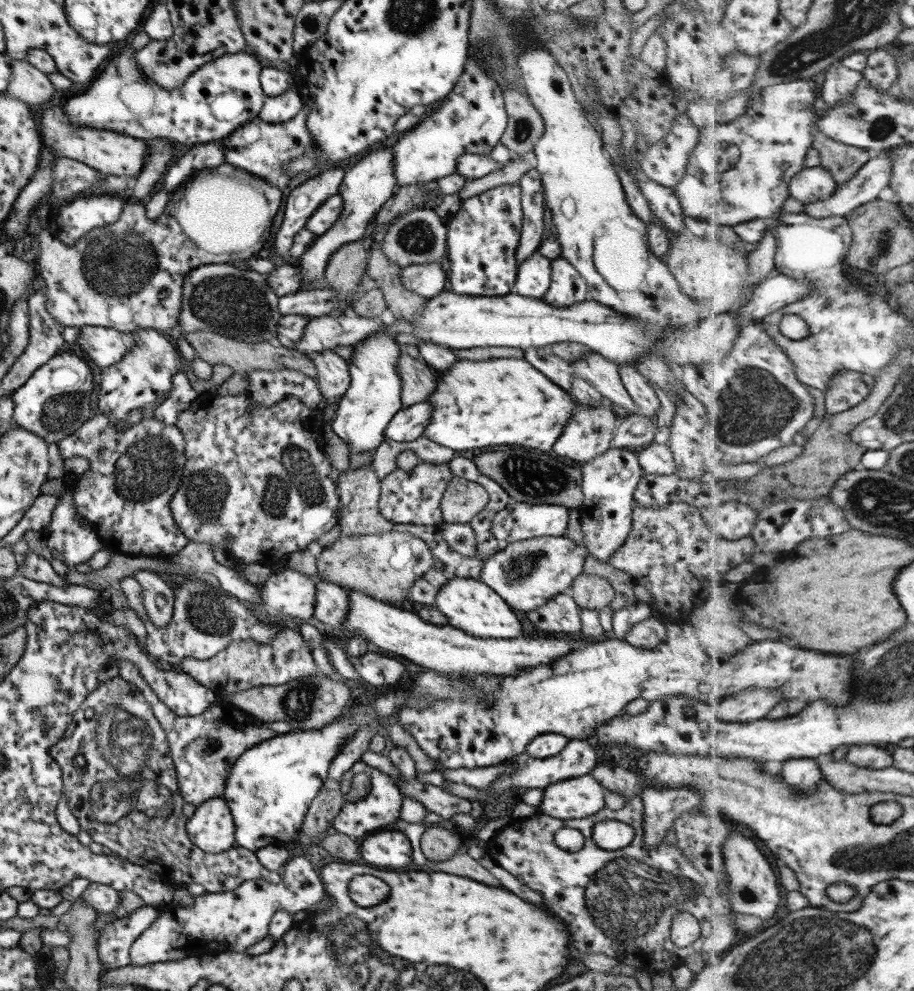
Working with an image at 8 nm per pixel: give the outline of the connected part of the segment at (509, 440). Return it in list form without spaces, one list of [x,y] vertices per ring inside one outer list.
[[[495,358],[491,360],[459,360],[442,373],[436,373],[435,389],[427,395],[431,404],[429,423],[423,434],[431,442],[445,446],[449,451],[473,450],[499,444],[518,444],[540,452],[552,450],[553,443],[569,423],[575,399],[557,384],[545,378],[523,358]]]

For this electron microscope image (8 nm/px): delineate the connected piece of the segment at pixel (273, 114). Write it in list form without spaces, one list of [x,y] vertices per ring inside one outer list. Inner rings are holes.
[[[294,87],[279,96],[265,97],[257,117],[263,122],[287,122],[301,110],[301,106],[301,98]]]

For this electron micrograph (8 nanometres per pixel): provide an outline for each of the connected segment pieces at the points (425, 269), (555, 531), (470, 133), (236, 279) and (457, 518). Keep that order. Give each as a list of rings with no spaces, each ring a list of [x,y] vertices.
[[[440,262],[403,267],[398,274],[404,289],[417,294],[422,300],[443,292],[446,274],[441,271]]]
[[[510,501],[505,508],[499,510],[491,519],[491,534],[499,543],[499,548],[515,542],[537,537],[565,537],[567,530],[568,509],[560,505],[525,503]]]
[[[467,58],[463,73],[451,92],[439,102],[439,108],[422,117],[392,146],[391,162],[396,184],[417,184],[447,176],[455,172],[457,157],[463,153],[489,154],[506,124],[507,114],[499,84],[487,75],[487,69],[476,58]]]
[[[231,264],[201,265],[182,278],[181,305],[177,316],[177,326],[167,330],[173,343],[183,340],[184,333],[194,330],[217,332],[237,341],[274,343],[275,325],[281,317],[276,310],[278,298],[268,287],[265,277],[258,273]]]
[[[452,476],[440,501],[442,523],[468,524],[487,502],[488,494],[480,484]]]

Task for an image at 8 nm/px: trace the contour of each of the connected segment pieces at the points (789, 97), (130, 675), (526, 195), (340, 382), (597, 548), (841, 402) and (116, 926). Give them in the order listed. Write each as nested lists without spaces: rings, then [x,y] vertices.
[[[813,78],[765,87],[765,90],[750,102],[745,114],[732,120],[731,124],[725,124],[721,128],[703,128],[700,133],[705,134],[707,138],[721,138],[739,144],[743,160],[739,160],[739,164],[733,170],[723,173],[723,176],[703,176],[701,184],[689,174],[689,170],[685,170],[681,180],[671,188],[678,198],[682,214],[711,225],[735,227],[752,219],[774,220],[783,212],[783,202],[790,196],[792,178],[805,168],[805,154],[816,140],[811,123],[814,118],[812,114],[807,113],[806,107],[813,107],[819,90],[822,96],[821,87],[817,86]]]
[[[117,660],[119,676],[138,688],[145,703],[151,707],[154,718],[159,722],[166,735],[166,742],[177,778],[178,798],[183,803],[193,803],[195,808],[208,798],[222,797],[225,780],[233,767],[233,762],[243,754],[266,739],[276,735],[269,730],[264,722],[255,716],[232,705],[221,703],[212,704],[196,716],[175,715],[168,710],[157,698],[155,692],[145,684],[139,670],[127,660]]]
[[[537,169],[527,170],[517,181],[520,188],[522,226],[520,238],[514,253],[515,267],[527,259],[538,246],[544,235],[543,230],[543,185]]]
[[[329,349],[314,353],[311,360],[316,371],[317,388],[324,404],[336,404],[350,381],[348,362]]]
[[[610,447],[581,466],[582,505],[578,508],[583,543],[588,556],[607,563],[607,558],[621,548],[631,530],[633,491],[643,474],[636,455],[627,449]]]
[[[841,370],[833,377],[831,387],[824,391],[826,412],[829,414],[845,412],[863,402],[872,392],[873,388],[869,388],[863,382],[861,372]]]
[[[149,905],[139,906],[123,918],[115,918],[103,926],[96,938],[96,953],[110,969],[129,964],[129,948],[138,934],[153,922],[157,911]]]

